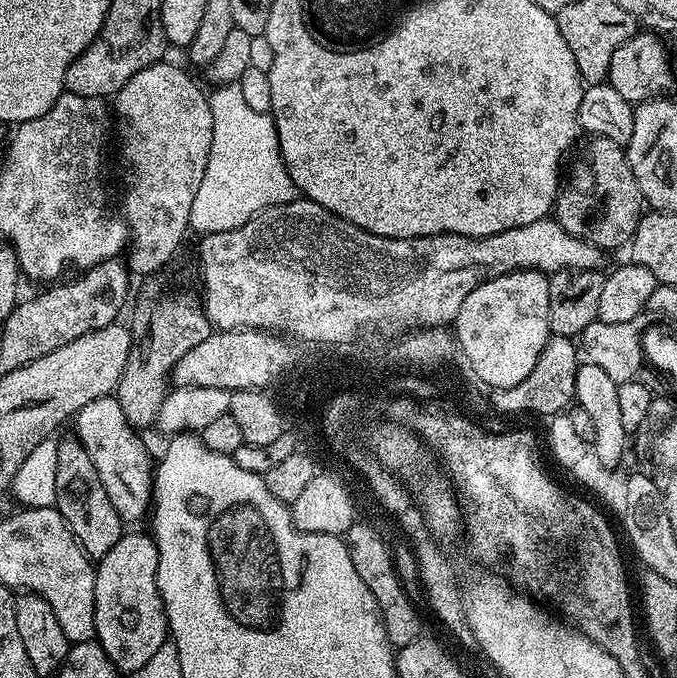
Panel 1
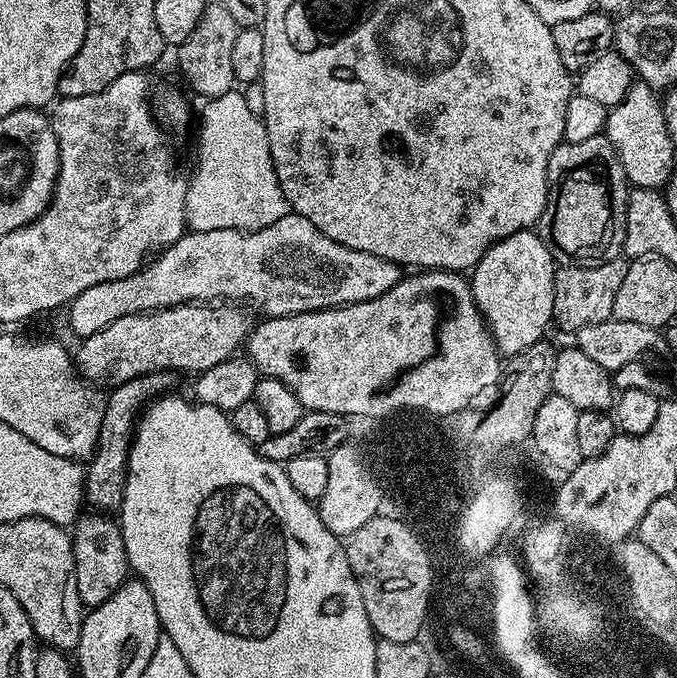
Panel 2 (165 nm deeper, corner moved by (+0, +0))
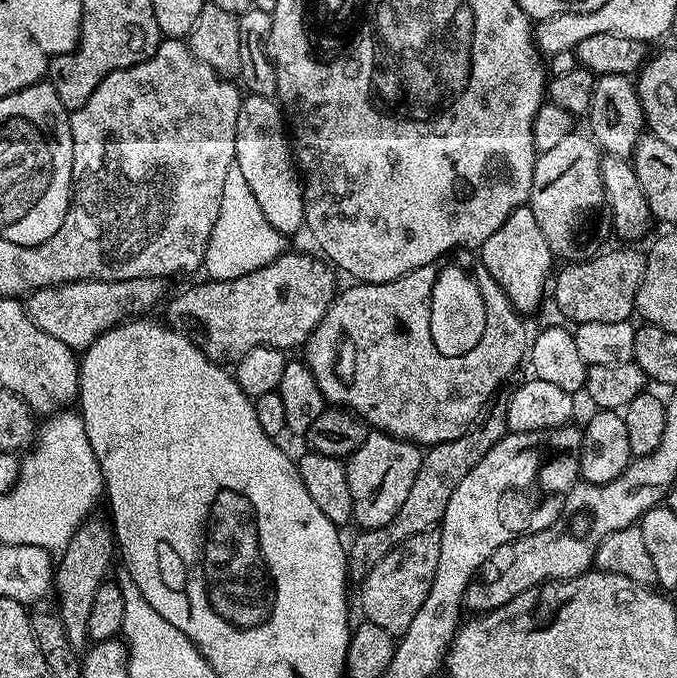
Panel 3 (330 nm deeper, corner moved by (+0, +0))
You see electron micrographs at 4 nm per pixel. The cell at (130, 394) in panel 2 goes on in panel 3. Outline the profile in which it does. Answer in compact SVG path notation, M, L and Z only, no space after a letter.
M89 518L81 524L66 550L59 553L54 568L55 607L62 618L62 626L66 626L66 638L70 638L70 646L77 650L89 647L90 606L94 602L94 594L98 594L98 590L109 579L108 567L112 564L112 552L114 556L113 529L96 519Z

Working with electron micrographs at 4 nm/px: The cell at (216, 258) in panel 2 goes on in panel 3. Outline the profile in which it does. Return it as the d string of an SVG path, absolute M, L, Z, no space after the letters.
M136 278L134 280L79 280L58 284L55 288L37 288L27 297L28 316L50 338L58 338L67 348L89 348L106 330L118 327L126 320L143 317L164 296L163 279Z

